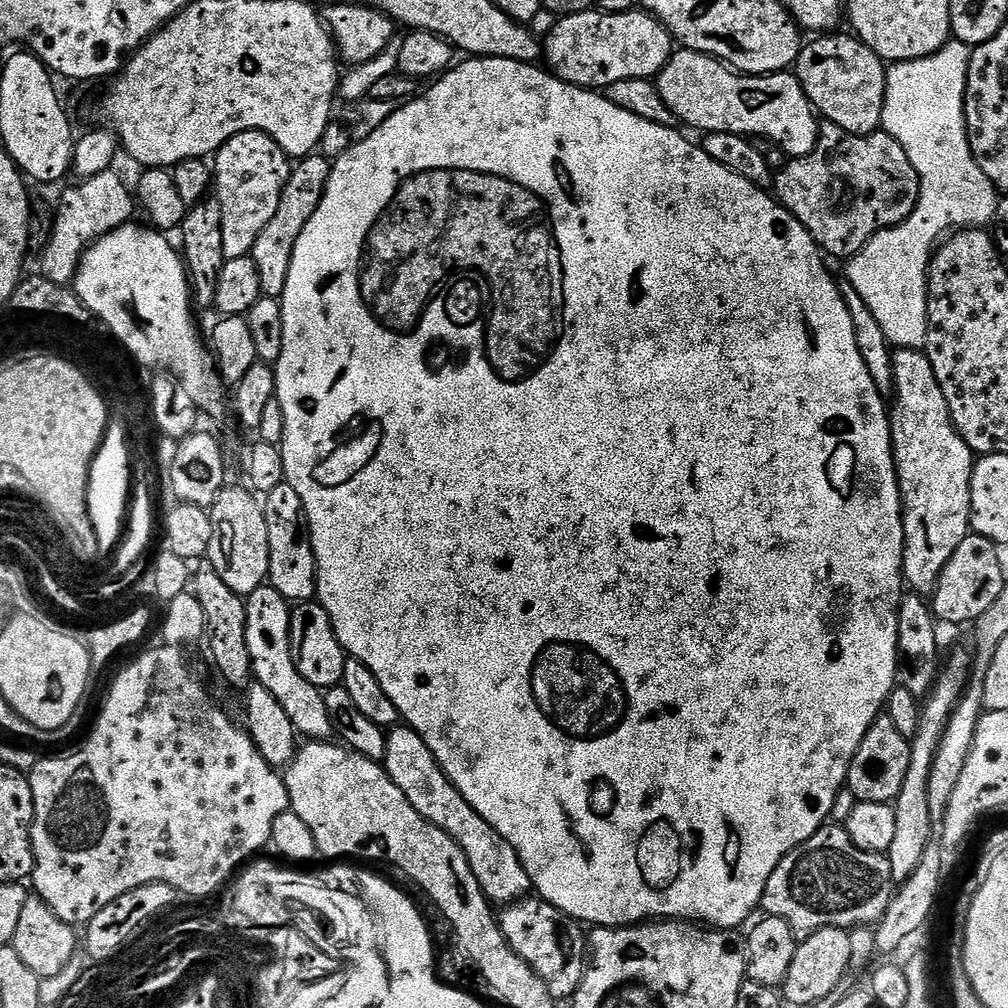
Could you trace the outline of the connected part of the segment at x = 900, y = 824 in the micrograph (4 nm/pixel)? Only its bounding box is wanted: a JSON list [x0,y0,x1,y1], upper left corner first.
[887,652,970,882]

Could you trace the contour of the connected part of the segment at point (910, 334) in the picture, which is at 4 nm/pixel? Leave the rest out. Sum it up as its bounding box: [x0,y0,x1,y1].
[847,38,998,349]

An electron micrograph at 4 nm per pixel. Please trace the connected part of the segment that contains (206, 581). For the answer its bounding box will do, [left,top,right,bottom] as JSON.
[190,566,252,690]

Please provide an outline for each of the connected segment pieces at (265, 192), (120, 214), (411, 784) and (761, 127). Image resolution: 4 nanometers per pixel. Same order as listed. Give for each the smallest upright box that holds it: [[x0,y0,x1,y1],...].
[[214,132,292,259],[39,171,136,285],[382,726,533,906],[655,47,821,158]]

